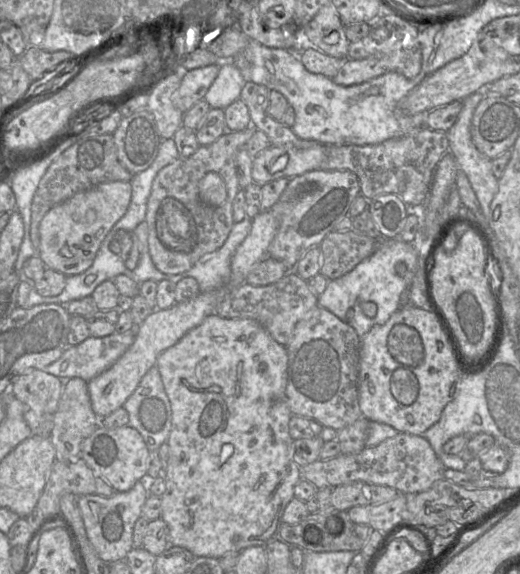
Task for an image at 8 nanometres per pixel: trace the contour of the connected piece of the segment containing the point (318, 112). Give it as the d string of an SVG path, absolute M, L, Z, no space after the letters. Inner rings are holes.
M249 41L231 60L220 62L218 75L204 100L210 108L224 110L240 98L246 82L264 85L280 92L294 108L295 123L291 129L299 138L326 146L375 145L425 126L427 113L407 115L399 108L399 103L430 74L425 75L422 70L422 74L408 79L401 73L390 71L361 84L341 86L322 74L309 72L296 52L299 51Z

